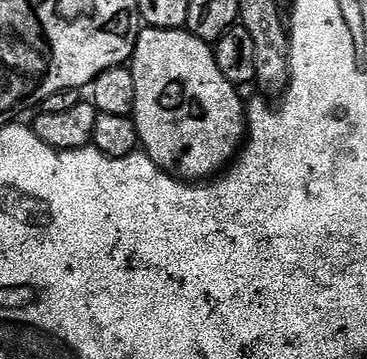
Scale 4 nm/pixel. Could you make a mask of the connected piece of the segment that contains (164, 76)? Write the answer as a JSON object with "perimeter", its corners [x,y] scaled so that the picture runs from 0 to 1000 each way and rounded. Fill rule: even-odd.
{"perimeter":[[[392,75],[384,78],[381,92],[371,100],[371,128],[360,145],[354,189],[365,226],[365,287],[360,290],[354,323],[371,343],[371,379],[379,401],[387,407],[390,423],[403,429],[403,440],[433,471],[444,471],[452,482],[466,482],[474,493],[488,493],[493,504],[534,510],[548,499],[575,496],[580,487],[602,479],[646,435],[649,418],[659,404],[659,384],[670,370],[670,292],[662,279],[654,284],[654,270],[643,262],[651,259],[646,240],[627,234],[616,220],[616,209],[605,209],[605,198],[594,198],[589,150],[569,117],[540,109],[526,92],[515,92],[510,78],[417,81],[411,75]]]}

